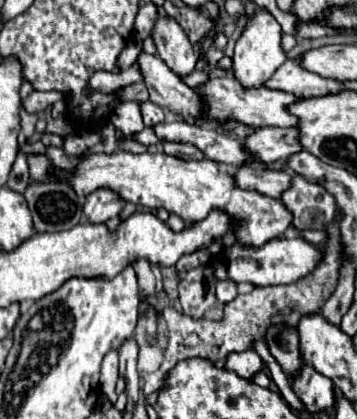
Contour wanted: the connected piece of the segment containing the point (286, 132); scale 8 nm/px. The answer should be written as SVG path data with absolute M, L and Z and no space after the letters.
M261 127L243 139L243 147L253 155L253 161L265 165L271 165L277 159L287 159L303 149L297 141L297 129L293 127Z

